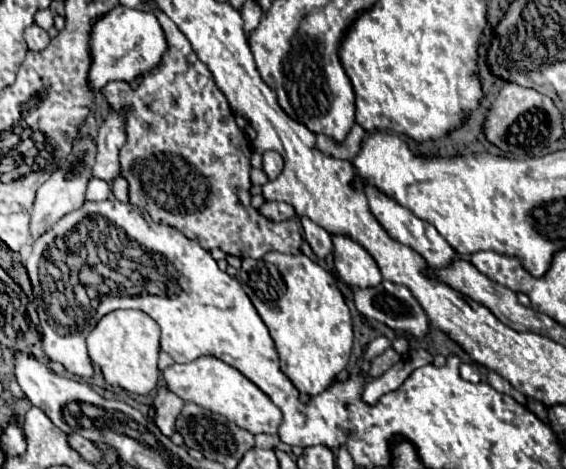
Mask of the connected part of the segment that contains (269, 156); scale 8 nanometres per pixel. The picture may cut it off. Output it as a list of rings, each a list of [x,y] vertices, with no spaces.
[[[265,152],[263,154],[263,172],[269,180],[275,180],[283,170],[283,158],[277,152]]]

